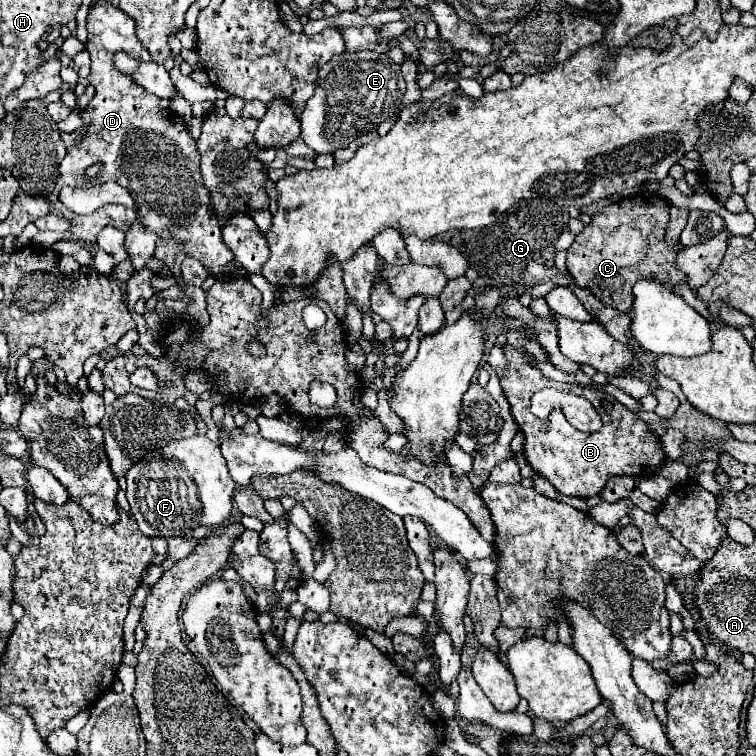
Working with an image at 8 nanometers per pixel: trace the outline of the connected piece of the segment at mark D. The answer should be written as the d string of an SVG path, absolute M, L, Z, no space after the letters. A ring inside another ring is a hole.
M98 2L98 4L92 4L90 10L88 10L88 26L86 28L88 28L86 48L92 56L92 66L90 66L92 72L90 72L88 80L96 88L96 96L80 112L82 126L74 132L61 133L68 154L60 164L60 176L56 180L56 186L46 198L52 202L52 206L56 208L58 214L62 214L64 218L70 220L70 226L72 226L70 234L78 242L94 244L96 236L100 234L102 228L114 226L114 228L120 228L122 232L128 232L130 226L136 220L142 220L142 226L146 228L146 232L154 232L160 240L174 238L176 242L180 242L182 252L186 256L196 258L208 270L208 274L212 278L216 278L218 282L234 280L238 276L248 278L248 272L240 264L234 262L232 252L228 252L228 246L222 240L220 224L218 224L216 214L212 212L212 206L210 206L210 202L212 202L210 190L204 188L204 182L202 182L202 176L200 176L200 154L198 154L198 148L196 148L196 140L190 136L184 120L176 112L172 112L170 108L162 108L158 96L152 96L150 92L144 92L144 88L140 88L138 84L132 84L132 80L128 80L128 76L124 76L122 72L116 72L116 68L112 64L112 56L120 50L128 52L136 60L144 60L144 62L152 60L150 52L140 44L140 40L136 36L136 22L130 16L126 16L122 10L116 10L112 4ZM93 163L102 166L102 170L98 174L98 182L108 182L108 180L118 182L120 186L124 186L130 192L130 196L134 198L134 204L140 204L140 208L128 210L120 204L106 204L90 216L76 216L68 208L64 208L64 204L58 200L60 188L66 186L66 184L73 187L83 187L83 184L88 183L86 169Z

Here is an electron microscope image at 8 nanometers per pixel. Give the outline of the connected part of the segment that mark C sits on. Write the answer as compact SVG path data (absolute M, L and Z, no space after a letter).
M650 192L624 198L596 212L566 252L566 268L576 284L588 288L606 306L626 312L632 306L632 284L640 278L668 284L686 282L684 274L676 268L678 250L664 244L668 212L670 204Z

